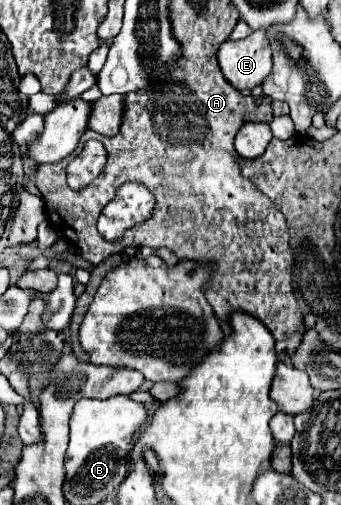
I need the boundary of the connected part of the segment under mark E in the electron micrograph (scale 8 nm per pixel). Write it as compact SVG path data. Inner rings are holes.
M263 29L239 41L227 39L219 47L217 59L225 79L239 91L261 85L271 73L271 47Z

